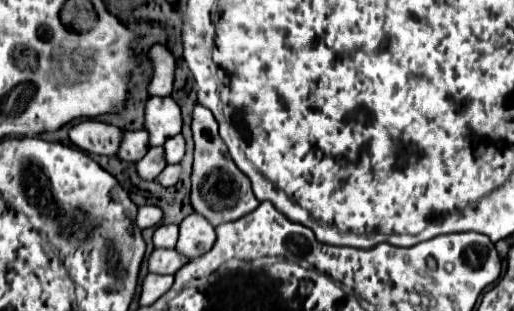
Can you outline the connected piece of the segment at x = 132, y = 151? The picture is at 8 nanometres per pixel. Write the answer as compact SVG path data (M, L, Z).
M137 130L137 132L123 132L119 150L117 150L117 158L125 160L125 162L135 162L139 158L145 156L149 144L147 144L147 132L145 130Z

